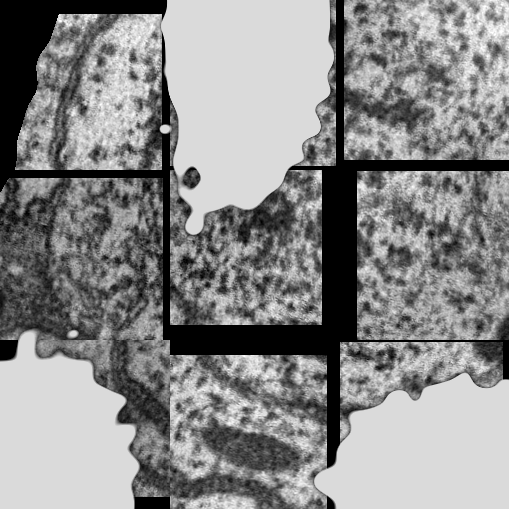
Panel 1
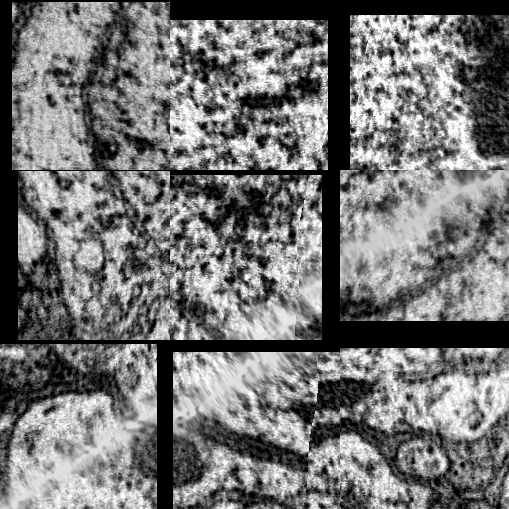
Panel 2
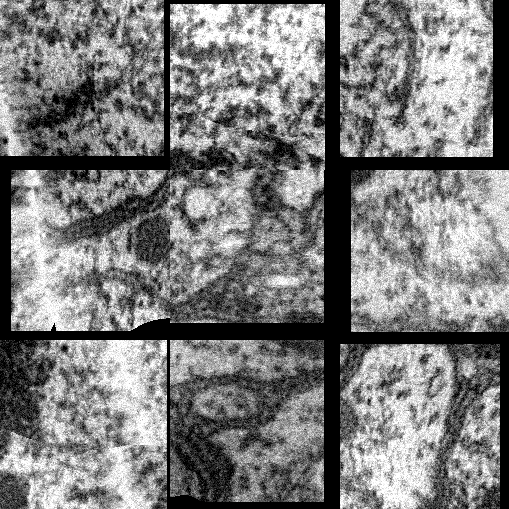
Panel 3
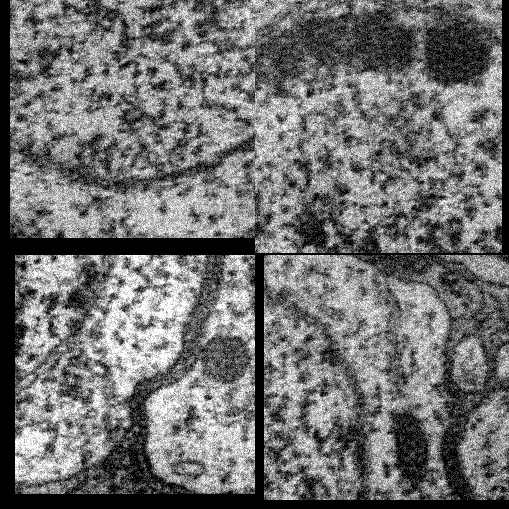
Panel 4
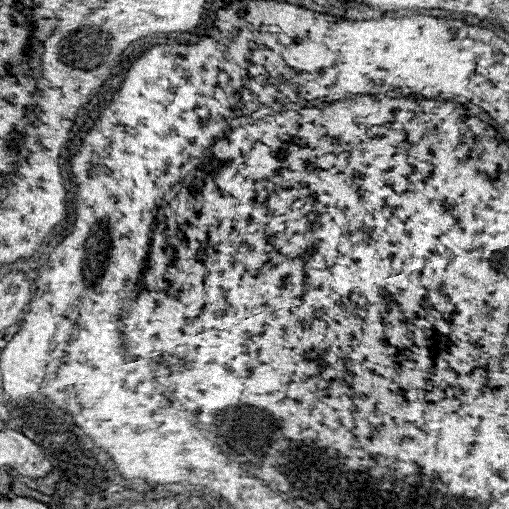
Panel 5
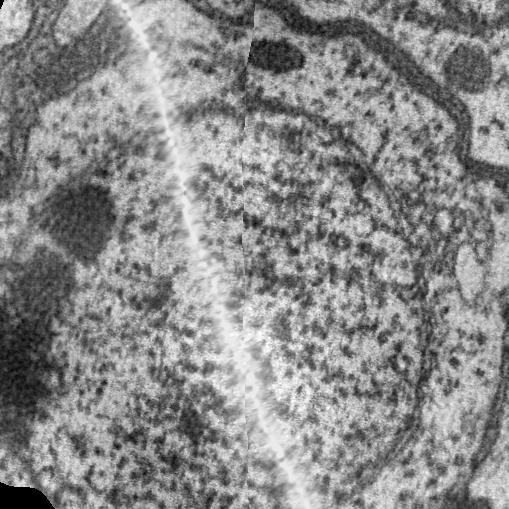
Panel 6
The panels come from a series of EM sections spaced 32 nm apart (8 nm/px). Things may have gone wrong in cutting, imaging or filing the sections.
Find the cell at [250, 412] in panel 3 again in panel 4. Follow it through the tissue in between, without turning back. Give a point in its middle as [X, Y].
[469, 368]

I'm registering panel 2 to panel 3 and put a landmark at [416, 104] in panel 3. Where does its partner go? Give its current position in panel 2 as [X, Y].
[80, 158]

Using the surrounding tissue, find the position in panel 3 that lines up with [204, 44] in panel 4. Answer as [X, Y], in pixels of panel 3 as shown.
[233, 162]

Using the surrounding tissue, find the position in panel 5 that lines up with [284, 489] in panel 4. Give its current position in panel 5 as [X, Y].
[227, 259]

